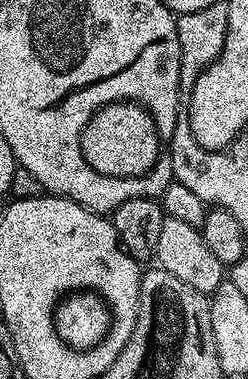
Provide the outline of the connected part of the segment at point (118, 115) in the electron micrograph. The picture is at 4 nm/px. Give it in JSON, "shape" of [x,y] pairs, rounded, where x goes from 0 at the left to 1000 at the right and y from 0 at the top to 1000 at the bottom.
{"shape":[[[512,277],[448,282],[415,293],[383,319],[367,319],[367,303],[351,303],[335,346],[319,346],[310,356],[310,383],[335,430],[415,467],[560,478],[617,462],[617,451],[649,435],[641,425],[617,425],[633,377],[601,309],[577,293]]]}

